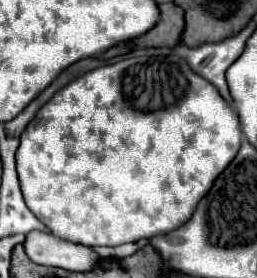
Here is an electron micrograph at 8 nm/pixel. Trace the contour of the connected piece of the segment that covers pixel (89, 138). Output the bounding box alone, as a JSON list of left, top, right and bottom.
[16,57,240,247]

